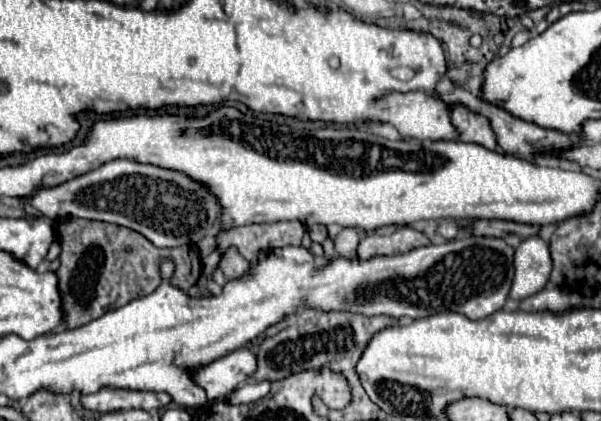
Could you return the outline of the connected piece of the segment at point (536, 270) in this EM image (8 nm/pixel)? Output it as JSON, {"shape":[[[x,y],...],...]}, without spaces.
{"shape":[[[537,235],[527,237],[515,249],[515,277],[509,295],[515,301],[521,301],[543,289],[549,281],[549,275],[551,275],[549,245]]]}

